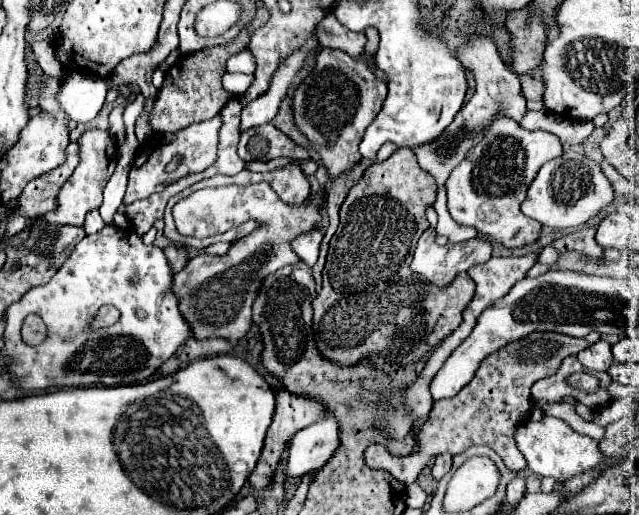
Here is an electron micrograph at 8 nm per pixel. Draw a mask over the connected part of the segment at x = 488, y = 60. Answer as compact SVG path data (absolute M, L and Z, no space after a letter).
M481 35L481 37L471 37L469 43L463 43L459 47L459 59L463 63L463 67L467 71L473 73L475 81L477 81L477 91L475 95L467 101L467 105L463 105L463 109L457 113L457 117L453 119L453 123L445 129L445 133L437 139L437 141L431 141L427 145L421 145L415 151L417 159L419 159L419 165L427 171L427 173L433 173L435 181L437 181L437 201L435 201L435 211L439 215L439 223L437 223L437 233L439 235L447 235L449 237L449 243L461 243L461 241L467 241L467 239L473 239L477 237L477 229L473 227L463 227L463 225L457 225L449 211L447 211L447 193L445 193L445 181L447 177L451 175L451 171L465 159L467 151L471 147L475 147L479 143L479 139L483 137L483 131L487 129L487 125L493 121L495 113L503 113L515 121L521 121L521 117L527 113L527 107L525 107L525 99L521 97L521 83L519 83L519 75L513 75L501 61L499 53L497 53L497 47L495 43L491 41L491 37L487 35Z

